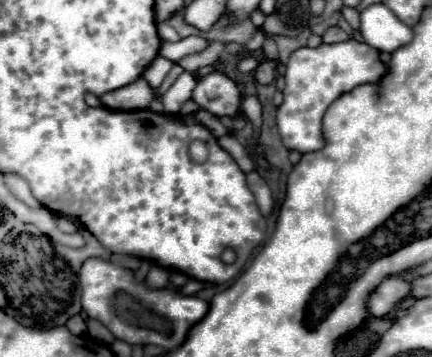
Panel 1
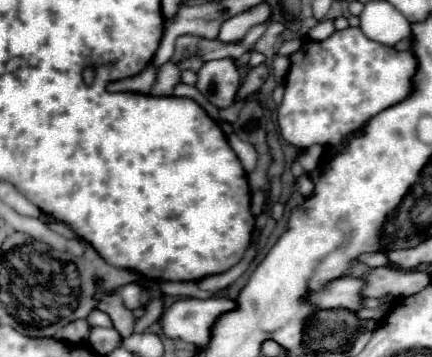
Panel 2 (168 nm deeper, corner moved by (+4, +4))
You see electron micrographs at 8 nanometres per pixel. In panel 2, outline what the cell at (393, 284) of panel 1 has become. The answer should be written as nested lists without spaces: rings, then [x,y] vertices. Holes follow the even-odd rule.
[[[341,277],[335,279],[333,283],[327,283],[323,289],[309,293],[305,297],[305,301],[313,303],[317,309],[349,309],[349,311],[357,311],[361,309],[361,291],[363,281],[355,279],[355,277]]]

